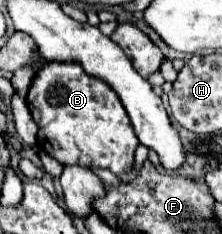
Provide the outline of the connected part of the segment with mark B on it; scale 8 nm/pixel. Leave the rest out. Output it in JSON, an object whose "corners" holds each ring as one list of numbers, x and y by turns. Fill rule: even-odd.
{"corners":[[62,62,44,64,32,80,32,86,26,96,26,104,30,108,34,122,38,124,38,146,46,154,56,158,62,166,84,166,90,170,106,168,116,176,122,176,132,168,134,150,138,148,140,142,136,138,132,124,128,122,126,110,120,98,116,96,116,92,112,92,108,84,104,84,102,80,88,76,80,64,62,64]]}

